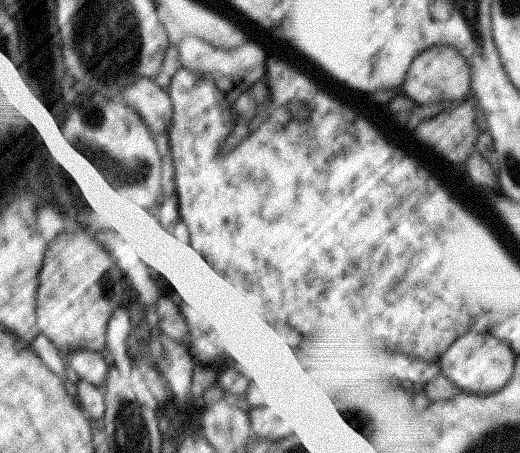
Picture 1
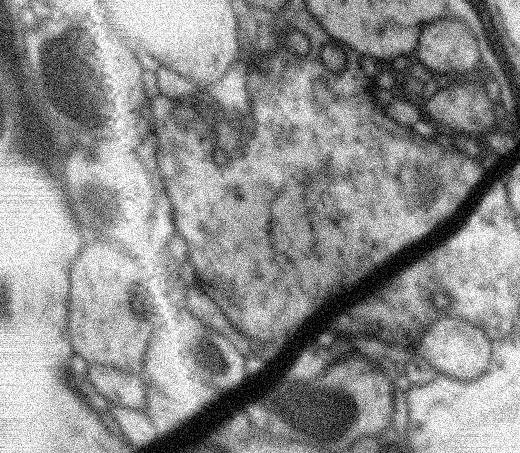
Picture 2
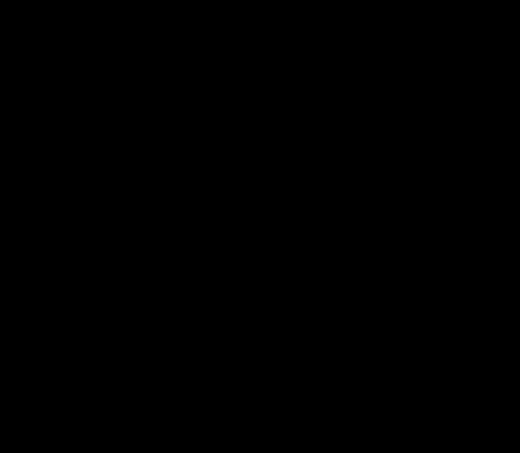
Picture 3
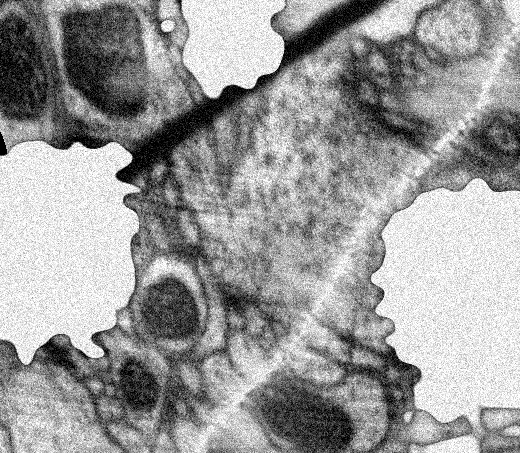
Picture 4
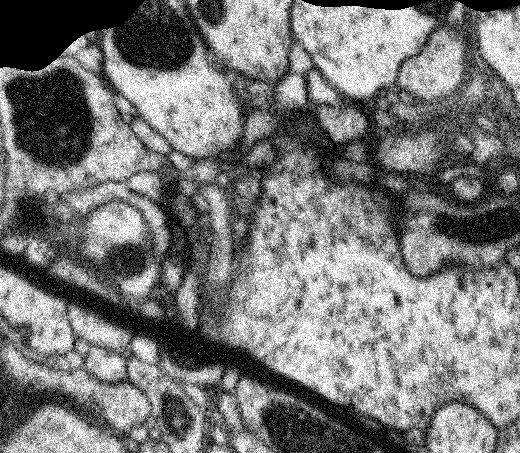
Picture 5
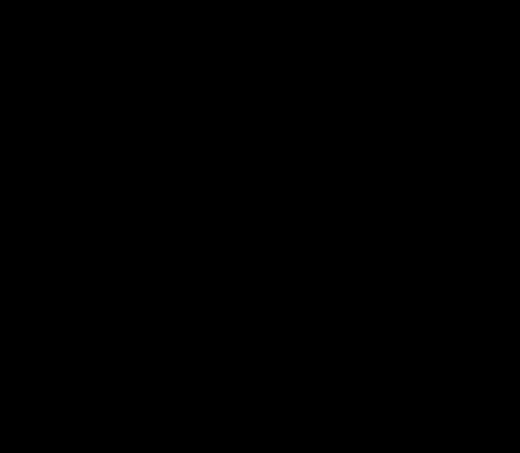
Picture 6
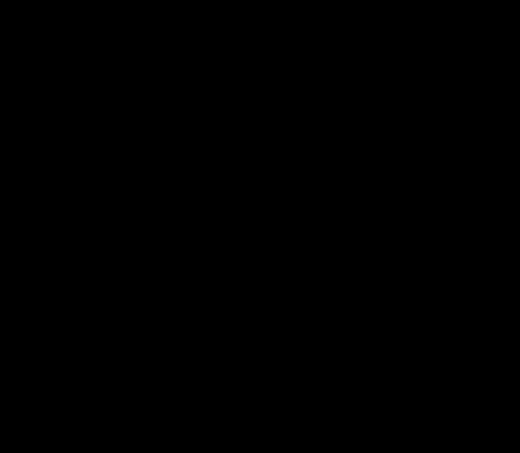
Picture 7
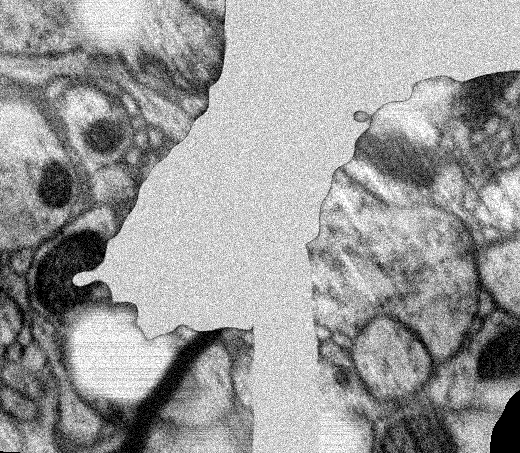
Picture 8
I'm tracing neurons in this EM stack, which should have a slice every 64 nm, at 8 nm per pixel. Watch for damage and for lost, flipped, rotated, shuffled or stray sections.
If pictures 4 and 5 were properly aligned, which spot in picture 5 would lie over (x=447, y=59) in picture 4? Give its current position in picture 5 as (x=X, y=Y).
(x=426, y=102)

